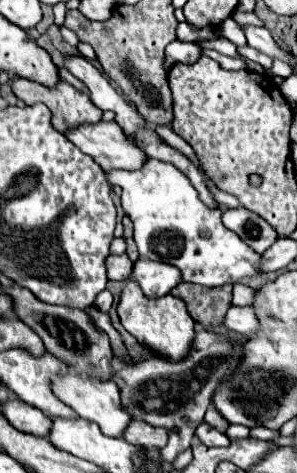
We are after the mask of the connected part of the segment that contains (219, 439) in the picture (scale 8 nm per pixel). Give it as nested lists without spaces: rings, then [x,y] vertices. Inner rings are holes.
[[[204,422],[196,428],[196,436],[198,436],[200,442],[206,444],[206,446],[228,446],[228,444],[230,444],[230,440],[228,440],[226,434],[214,430],[212,426],[208,426],[208,424],[204,424]]]

